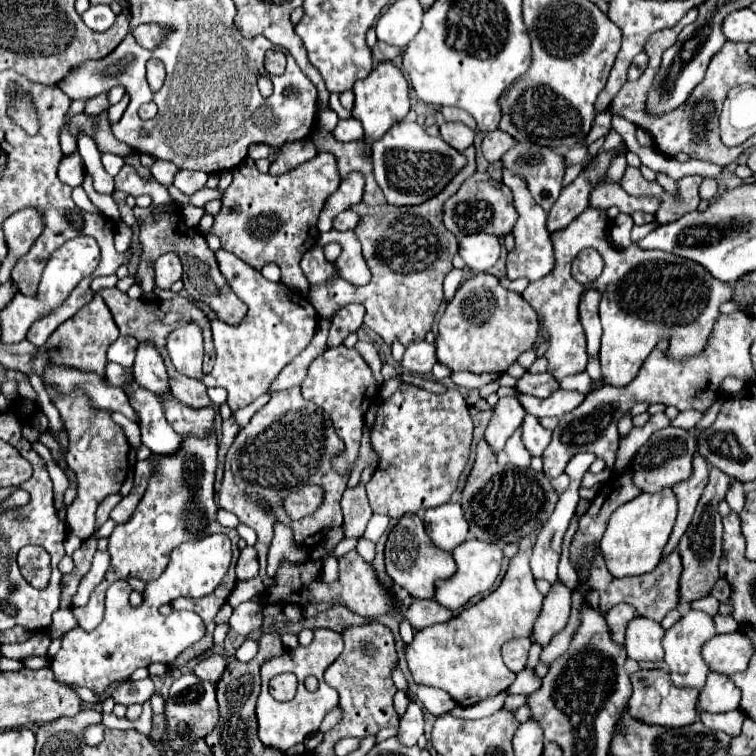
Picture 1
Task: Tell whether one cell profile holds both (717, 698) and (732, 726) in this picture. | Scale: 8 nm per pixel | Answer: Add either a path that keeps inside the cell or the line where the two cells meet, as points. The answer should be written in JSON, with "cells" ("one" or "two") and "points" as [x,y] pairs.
{"cells":"two","points":[[698,711],[719,714],[739,709]]}

